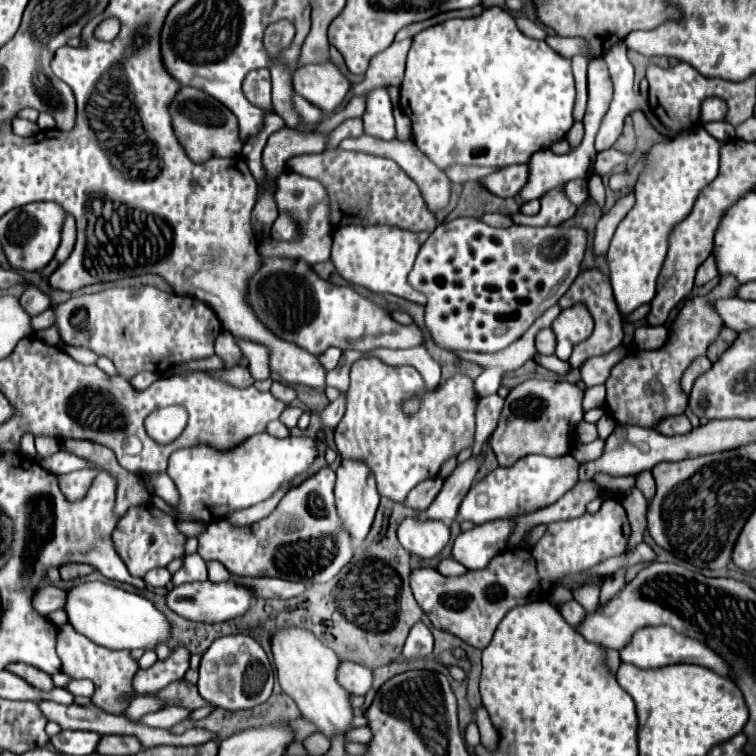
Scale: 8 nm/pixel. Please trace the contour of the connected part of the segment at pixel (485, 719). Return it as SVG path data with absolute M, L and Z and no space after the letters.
M484 707L478 709L476 713L476 723L478 723L478 729L480 729L480 735L482 735L482 745L488 749L488 751L496 751L498 749L498 735L492 727L492 721L486 713Z

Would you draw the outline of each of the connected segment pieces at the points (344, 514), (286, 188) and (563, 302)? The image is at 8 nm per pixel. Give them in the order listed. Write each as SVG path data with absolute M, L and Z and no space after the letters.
M342 461L342 465L336 471L334 495L336 495L336 509L338 509L342 529L350 535L352 541L364 541L374 521L378 499L380 499L380 495L376 493L376 483L372 481L372 475L358 461Z
M286 171L278 177L278 189L274 193L278 209L296 213L296 219L300 221L300 241L274 241L266 239L258 243L258 253L264 257L286 257L286 259L302 259L308 265L320 263L330 257L332 247L332 225L330 225L330 195L326 187L316 179L306 179L302 175L296 175L292 171Z
M592 269L592 271L584 271L576 277L576 281L572 283L572 287L564 293L564 297L558 301L560 307L572 307L572 305L578 305L578 303L584 303L590 311L590 315L594 317L594 333L590 335L590 339L582 341L580 345L576 345L572 357L570 357L570 365L580 369L584 365L584 361L588 361L590 357L596 357L596 355L606 355L610 353L612 349L616 349L620 343L622 343L622 315L618 311L618 305L614 301L614 295L612 295L612 287L610 287L610 281L608 277L604 277L600 271Z

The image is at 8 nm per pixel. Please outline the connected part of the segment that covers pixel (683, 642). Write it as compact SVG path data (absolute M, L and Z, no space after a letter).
M656 627L656 629L642 629L640 633L636 633L636 637L632 637L632 641L628 643L628 649L622 649L620 651L620 659L626 661L626 663L640 663L644 669L656 669L656 667L664 667L666 663L696 663L696 665L704 665L720 675L726 675L724 673L724 661L720 661L720 657L716 657L716 653L712 653L710 649L704 649L704 645L700 645L700 641L692 641L690 637L680 637L680 633L676 633L674 629L668 629L668 627Z

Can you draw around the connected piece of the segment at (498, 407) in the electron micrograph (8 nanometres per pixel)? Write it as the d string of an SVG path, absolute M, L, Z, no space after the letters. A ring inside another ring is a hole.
M490 395L490 397L482 397L480 407L476 409L476 431L475 444L472 448L472 455L477 457L482 450L482 443L486 441L486 437L490 437L500 421L504 409L504 399L500 395Z

